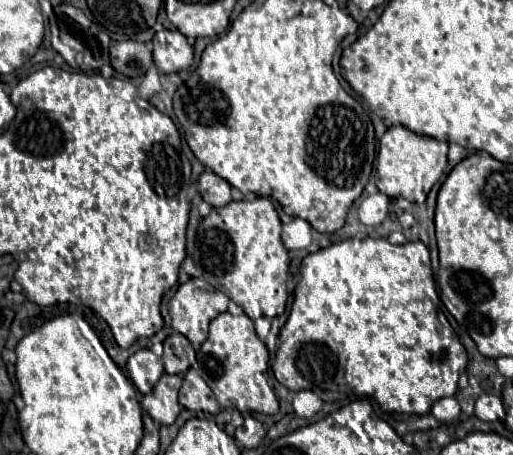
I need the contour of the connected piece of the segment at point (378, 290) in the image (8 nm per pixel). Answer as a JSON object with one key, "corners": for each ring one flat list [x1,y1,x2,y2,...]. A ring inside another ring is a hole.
{"corners":[[354,237,354,239,334,243,334,245,330,245,326,249,320,249,316,253,310,253,302,261,300,283,296,287,296,297,294,297,290,317,284,323,284,327,280,329,280,335,278,335,280,337,280,347,278,347,274,363,272,363,274,377,284,387,288,387,290,391,310,389,310,391,318,393,322,401,336,401,336,399,342,401,344,397,348,397,352,393,354,397,372,397,372,399,376,399,376,403,380,405,382,411,396,411,396,413,408,413,408,415,430,413,434,401,438,401,442,397,452,397,456,393,460,371,464,371,464,367,468,363,466,349,458,341,458,337,452,331,448,319,440,311,439,304,440,299,436,292,436,282,430,262,430,251,420,241,408,241,404,245,392,245,382,237,364,237,364,239]]}

